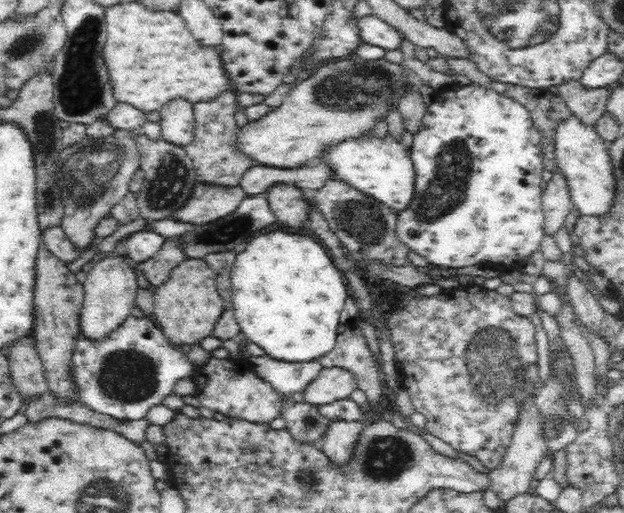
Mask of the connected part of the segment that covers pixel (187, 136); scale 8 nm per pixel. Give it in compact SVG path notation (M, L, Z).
M183 98L171 100L160 110L162 138L167 142L186 147L194 139L195 115L194 103Z

